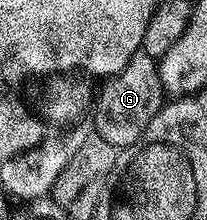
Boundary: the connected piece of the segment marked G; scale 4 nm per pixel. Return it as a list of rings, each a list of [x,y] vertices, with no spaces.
[[[140,50],[134,54],[132,61],[128,61],[128,65],[124,65],[122,72],[109,76],[103,82],[106,84],[103,85],[102,92],[99,90],[93,100],[92,118],[94,117],[93,130],[104,137],[104,141],[119,149],[133,147],[144,133],[148,121],[156,117],[164,102],[158,65],[159,60],[153,59],[147,51]]]

